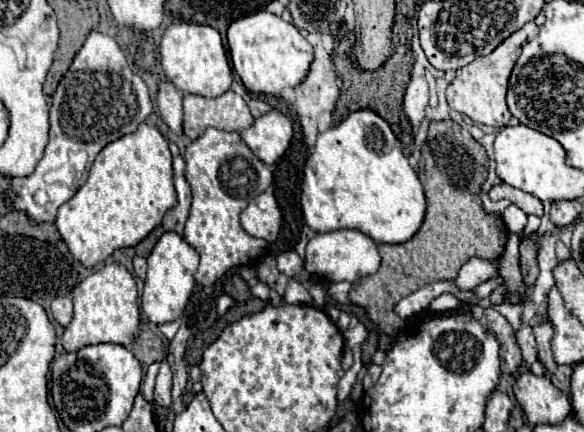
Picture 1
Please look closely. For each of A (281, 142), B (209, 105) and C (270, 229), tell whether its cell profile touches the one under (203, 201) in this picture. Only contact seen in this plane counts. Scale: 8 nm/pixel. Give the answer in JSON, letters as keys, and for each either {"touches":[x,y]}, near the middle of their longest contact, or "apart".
{"A":{"touches":[253,152]},"B":{"touches":[215,128]},"C":{"touches":[241,223]}}

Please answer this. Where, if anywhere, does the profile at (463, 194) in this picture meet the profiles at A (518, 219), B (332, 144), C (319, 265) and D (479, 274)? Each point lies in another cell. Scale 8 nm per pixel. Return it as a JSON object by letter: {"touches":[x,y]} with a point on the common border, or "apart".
{"A":{"touches":[505,225]},"B":{"touches":[424,214]},"C":{"touches":[376,270]},"D":{"touches":[470,258]}}

